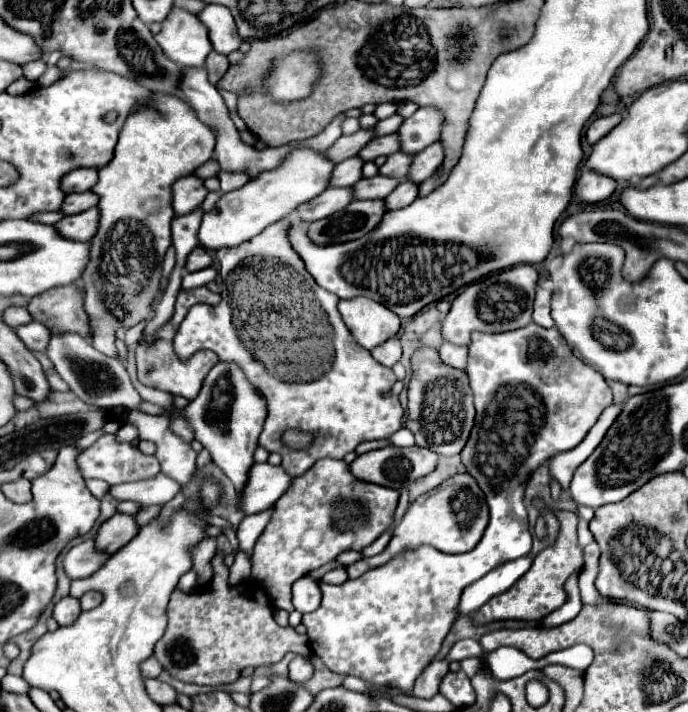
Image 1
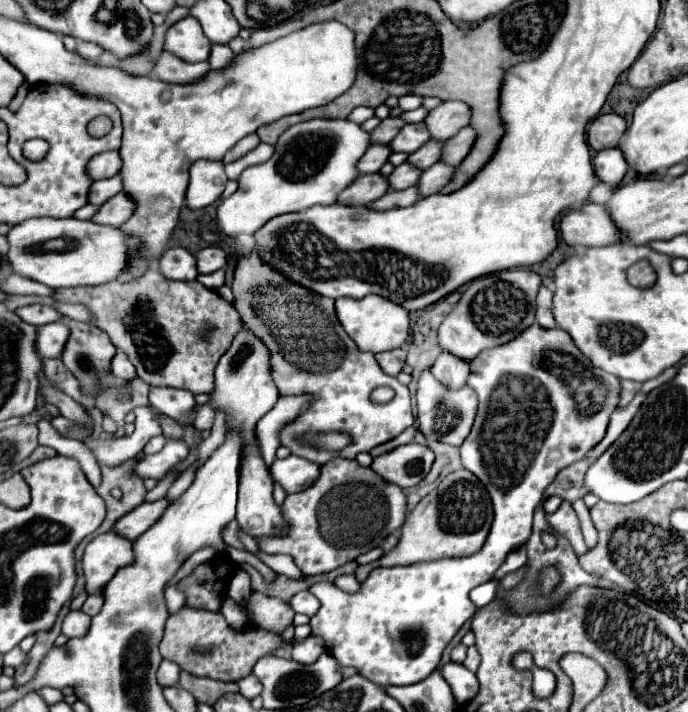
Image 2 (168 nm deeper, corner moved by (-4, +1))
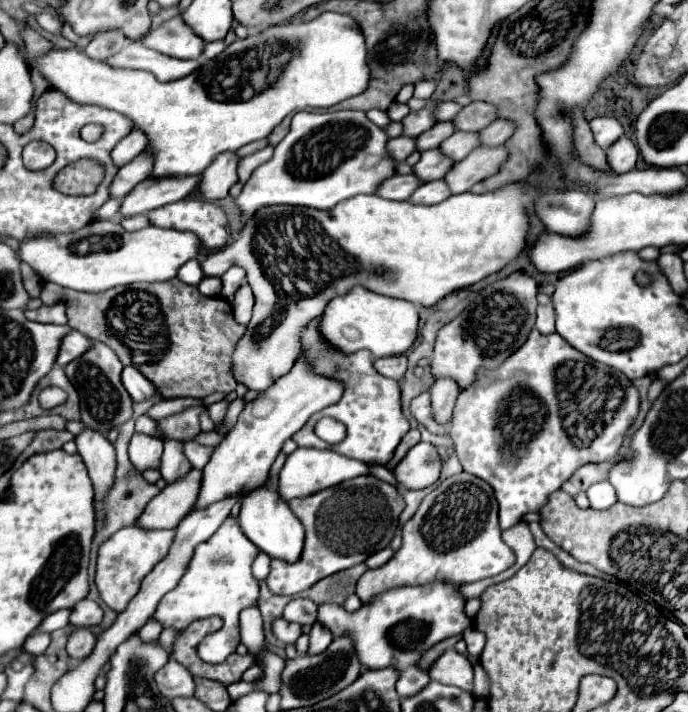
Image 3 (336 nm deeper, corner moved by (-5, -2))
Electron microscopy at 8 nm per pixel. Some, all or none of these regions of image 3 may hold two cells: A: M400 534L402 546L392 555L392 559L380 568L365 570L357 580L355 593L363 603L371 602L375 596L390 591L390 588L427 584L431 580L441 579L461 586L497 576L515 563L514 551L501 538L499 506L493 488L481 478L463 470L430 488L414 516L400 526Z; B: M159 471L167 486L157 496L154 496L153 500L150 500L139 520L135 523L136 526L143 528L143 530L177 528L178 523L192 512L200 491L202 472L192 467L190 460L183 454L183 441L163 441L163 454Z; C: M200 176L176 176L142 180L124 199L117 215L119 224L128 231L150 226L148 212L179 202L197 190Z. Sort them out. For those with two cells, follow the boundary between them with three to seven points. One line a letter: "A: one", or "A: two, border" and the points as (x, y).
A: one
B: two, border (193, 467), (178, 479), (166, 484)
C: two, border (146, 215), (138, 214), (119, 220)

